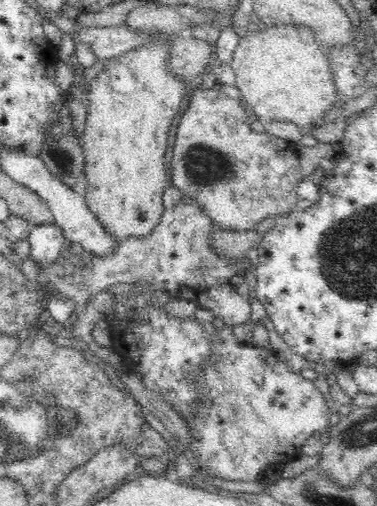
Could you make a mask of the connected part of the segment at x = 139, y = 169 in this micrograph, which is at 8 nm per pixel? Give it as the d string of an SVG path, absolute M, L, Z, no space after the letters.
M154 37L150 43L138 47L138 49L128 50L123 54L111 57L105 62L105 68L89 83L91 87L87 91L87 116L85 122L85 129L82 138L83 152L85 153L85 163L83 168L83 175L86 178L85 200L88 204L90 211L98 217L100 223L104 225L106 231L112 234L116 241L121 242L127 237L144 237L147 236L152 229L154 229L161 217L166 211L163 204L163 193L168 186L168 175L166 173L166 165L164 165L164 155L166 155L166 139L168 139L168 129L172 125L172 119L174 115L178 113L180 109L181 99L186 92L190 92L189 85L181 84L181 79L178 76L174 76L168 69L168 57L170 57L171 45L167 41L161 41Z

